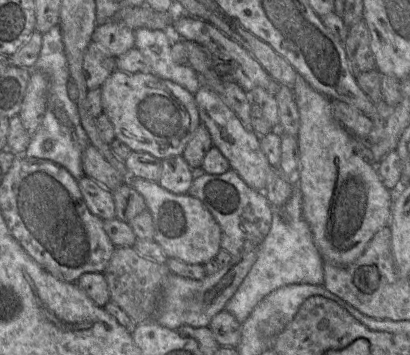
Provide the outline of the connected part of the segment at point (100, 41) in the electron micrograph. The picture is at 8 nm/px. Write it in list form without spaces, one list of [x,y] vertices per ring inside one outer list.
[[[107,21],[96,26],[92,41],[102,50],[118,58],[135,48],[135,32],[119,21]]]

